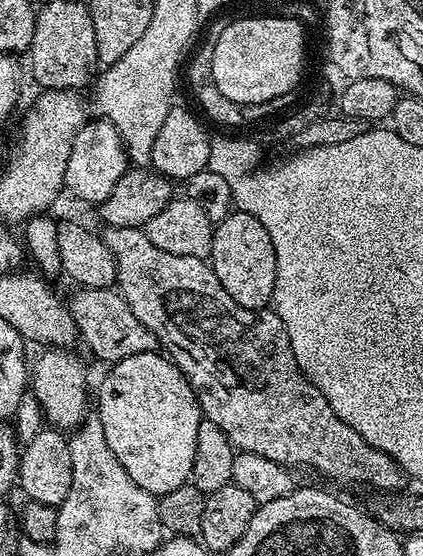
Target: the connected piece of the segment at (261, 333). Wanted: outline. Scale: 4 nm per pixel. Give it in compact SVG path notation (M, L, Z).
M103 227L100 235L118 263L117 291L128 302L132 314L152 330L165 355L186 375L203 417L216 422L238 452L264 454L264 458L272 458L272 462L280 462L291 470L311 468L338 484L367 484L370 488L379 488L382 494L403 487L402 467L384 454L384 450L376 450L376 446L364 442L352 426L340 422L336 410L328 406L328 398L324 398L324 394L320 394L317 386L300 370L296 354L292 354L288 330L275 312L241 308L232 302L228 290L220 286L213 267L206 260L167 254L152 246L141 228Z

